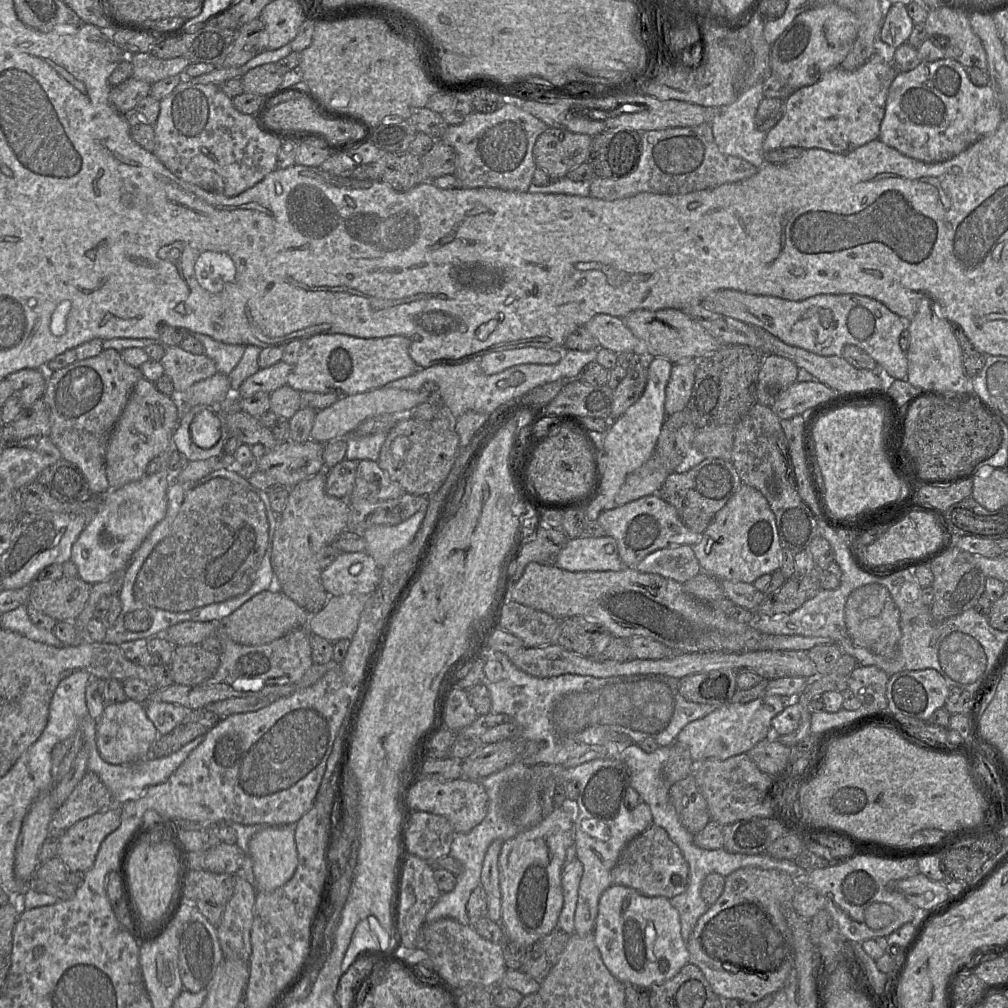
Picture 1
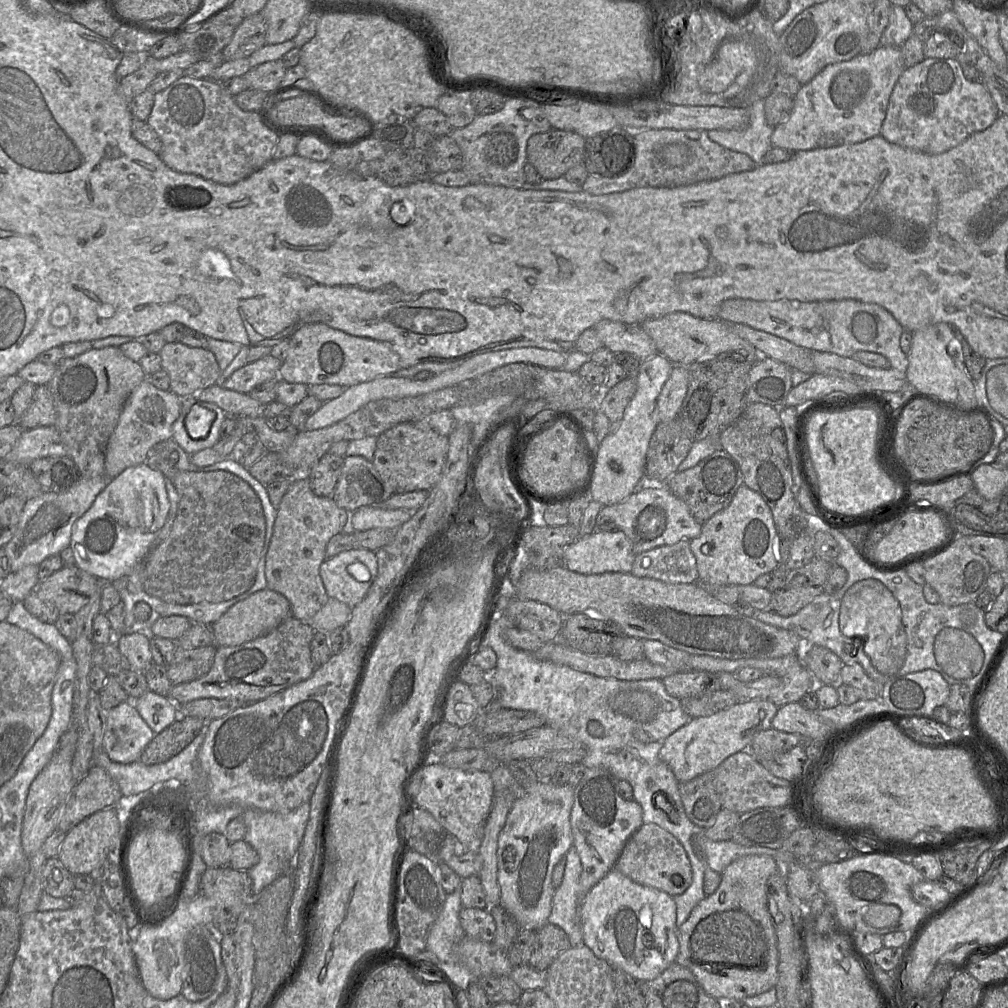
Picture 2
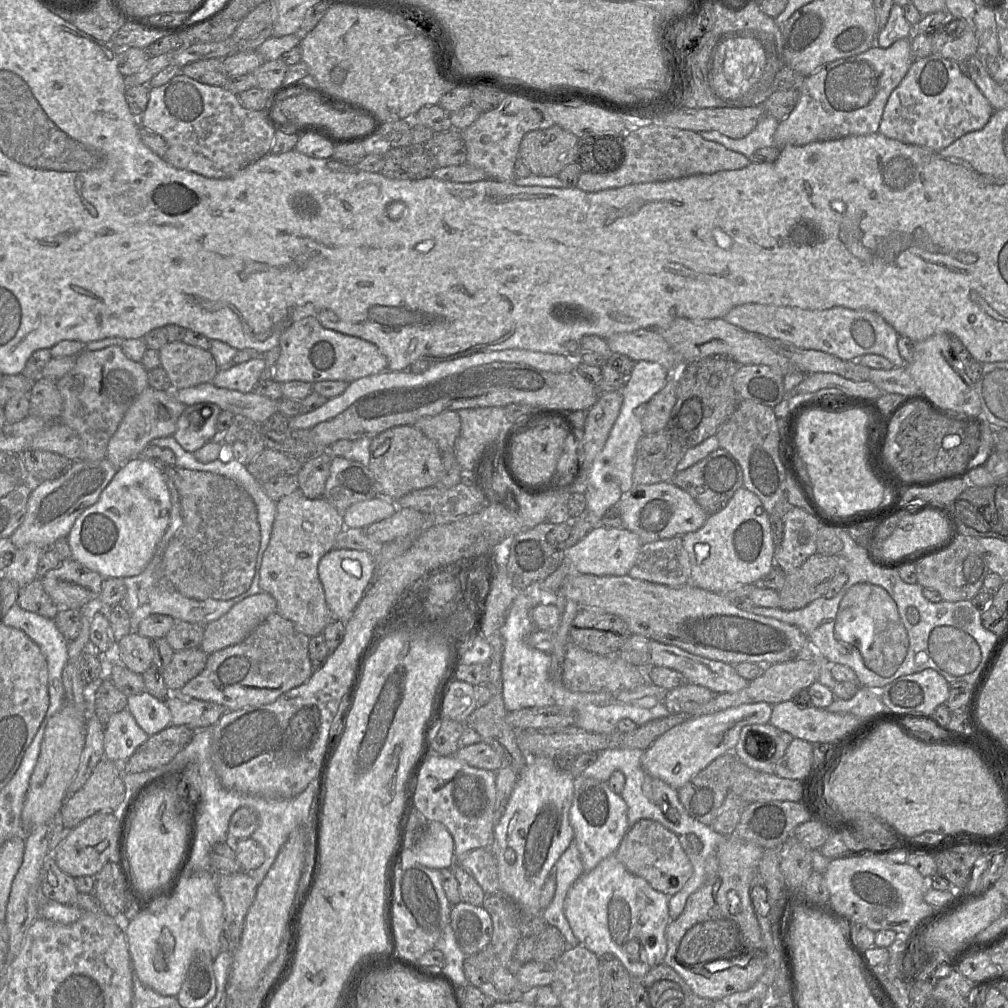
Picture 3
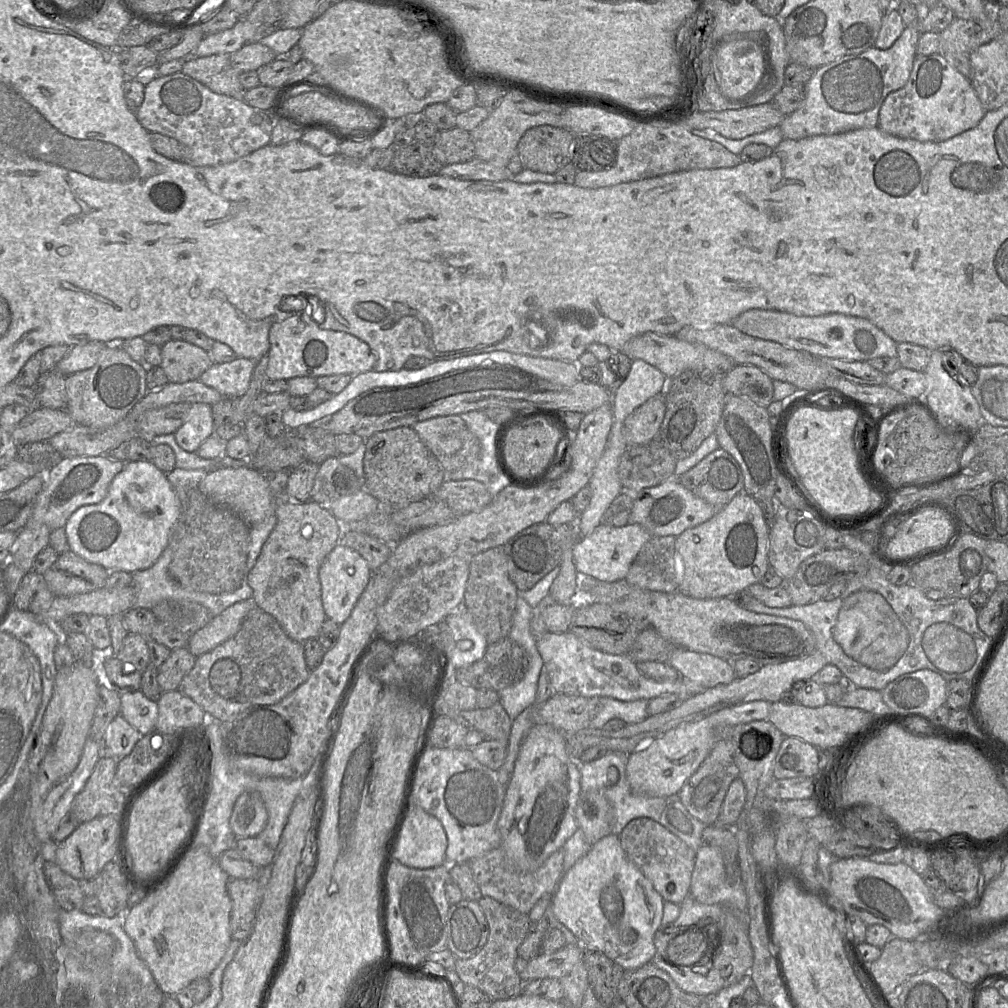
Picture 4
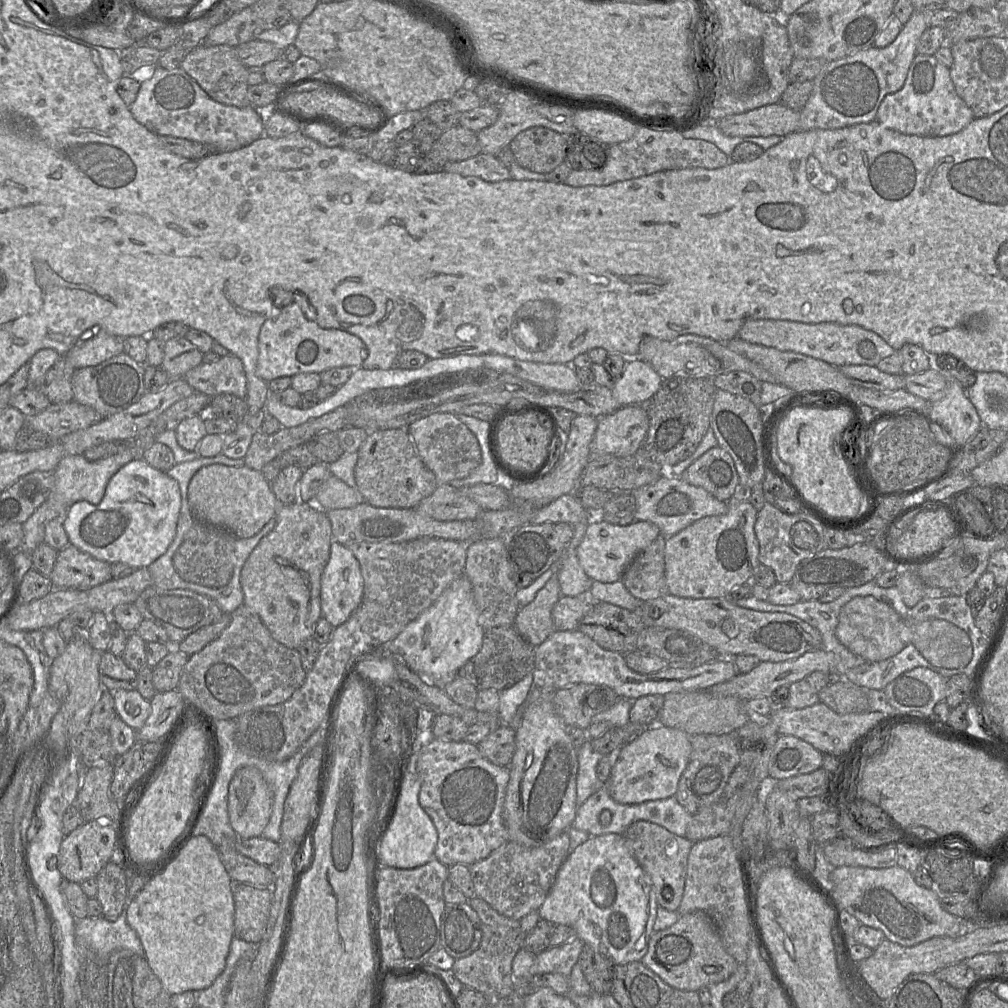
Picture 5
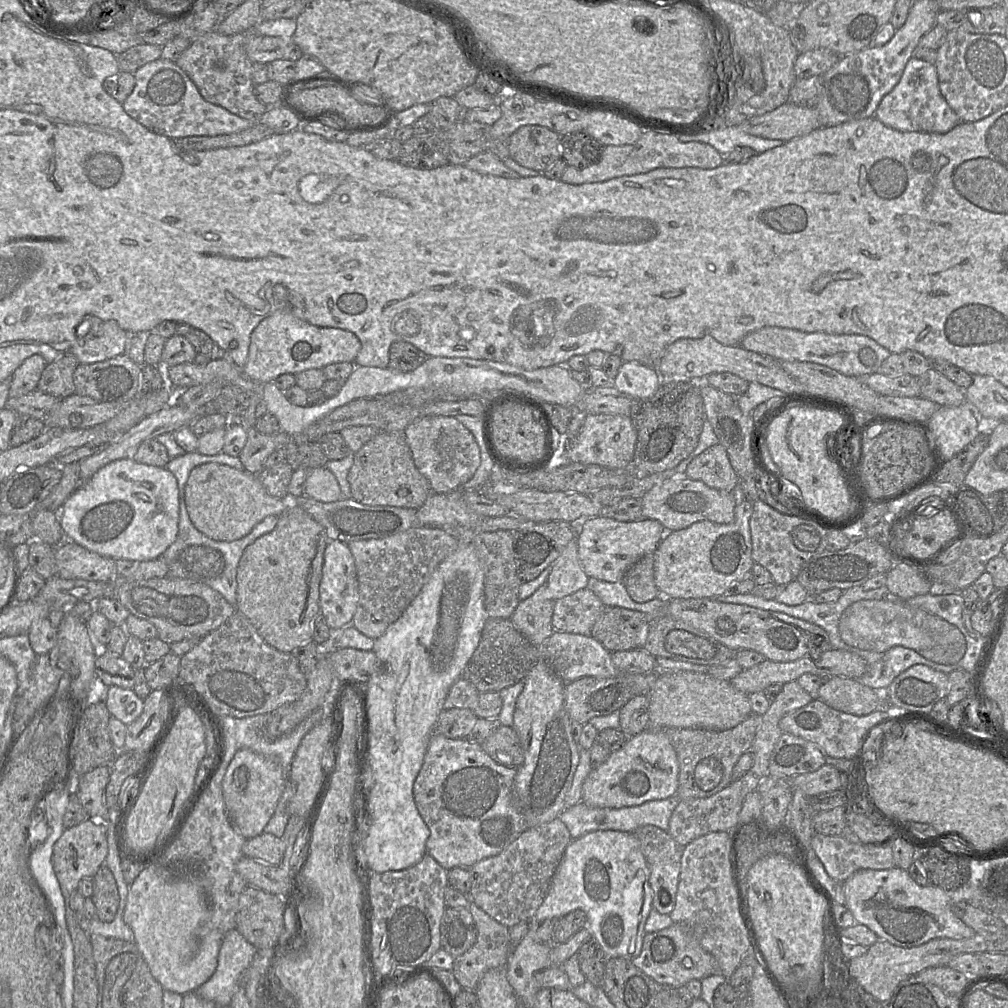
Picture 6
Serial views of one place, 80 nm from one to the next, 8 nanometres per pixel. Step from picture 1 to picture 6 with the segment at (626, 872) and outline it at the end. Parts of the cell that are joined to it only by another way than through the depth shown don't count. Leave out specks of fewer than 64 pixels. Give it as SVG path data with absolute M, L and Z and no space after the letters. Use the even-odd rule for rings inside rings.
M653 825L641 826L633 833L640 842L642 853L649 867L649 883L653 890L653 909L660 914L669 915L676 902L684 846L677 843L668 832Z

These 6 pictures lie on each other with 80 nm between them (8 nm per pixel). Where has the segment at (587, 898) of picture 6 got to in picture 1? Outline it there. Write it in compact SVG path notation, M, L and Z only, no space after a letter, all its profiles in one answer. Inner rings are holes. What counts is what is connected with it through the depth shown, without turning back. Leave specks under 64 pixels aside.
M612 884L600 897L593 936L603 963L623 984L650 989L671 979L689 963L679 912L666 897L646 896Z

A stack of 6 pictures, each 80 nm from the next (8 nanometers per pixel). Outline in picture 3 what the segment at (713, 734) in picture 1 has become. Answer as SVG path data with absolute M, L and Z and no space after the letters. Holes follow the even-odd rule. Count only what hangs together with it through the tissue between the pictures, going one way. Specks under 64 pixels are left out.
M765 702L742 704L709 714L690 717L673 727L643 751L641 764L652 777L678 790L712 761L726 753L732 753L743 727L769 723L772 705Z

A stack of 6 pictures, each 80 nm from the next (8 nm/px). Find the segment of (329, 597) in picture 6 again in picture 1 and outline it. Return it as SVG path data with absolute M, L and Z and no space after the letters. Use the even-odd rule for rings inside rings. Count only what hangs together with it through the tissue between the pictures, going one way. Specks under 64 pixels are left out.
M366 551L342 552L322 570L321 580L331 596L370 595L382 576L380 568Z

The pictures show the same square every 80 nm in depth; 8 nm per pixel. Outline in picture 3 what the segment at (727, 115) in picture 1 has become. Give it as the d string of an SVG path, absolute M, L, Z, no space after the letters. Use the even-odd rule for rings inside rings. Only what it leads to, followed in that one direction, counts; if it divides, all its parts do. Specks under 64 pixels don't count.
M764 114L754 130L741 139L730 138L719 131L702 131L699 134L705 140L714 141L729 150L739 152L750 158L760 148L775 147L774 133L778 125L777 119L769 114Z

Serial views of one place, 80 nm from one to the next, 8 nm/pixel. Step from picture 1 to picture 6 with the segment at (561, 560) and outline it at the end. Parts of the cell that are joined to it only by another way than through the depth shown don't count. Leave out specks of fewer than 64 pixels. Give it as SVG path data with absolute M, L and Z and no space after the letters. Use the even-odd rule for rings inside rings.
M599 515L576 526L577 551L583 571L588 577L612 583L623 581L628 569L646 554L653 553L666 534L665 527L659 521L649 518L621 522Z

